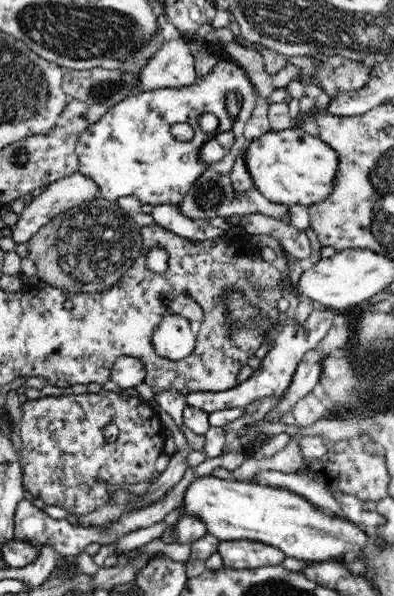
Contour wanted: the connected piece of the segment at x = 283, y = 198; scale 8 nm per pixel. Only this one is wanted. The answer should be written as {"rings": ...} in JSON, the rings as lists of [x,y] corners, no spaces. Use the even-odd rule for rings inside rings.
{"rings":[[[303,127],[269,131],[249,142],[243,157],[254,188],[267,200],[287,206],[298,204],[308,208],[323,203],[333,192],[339,173],[339,153],[319,137],[306,134]]]}

